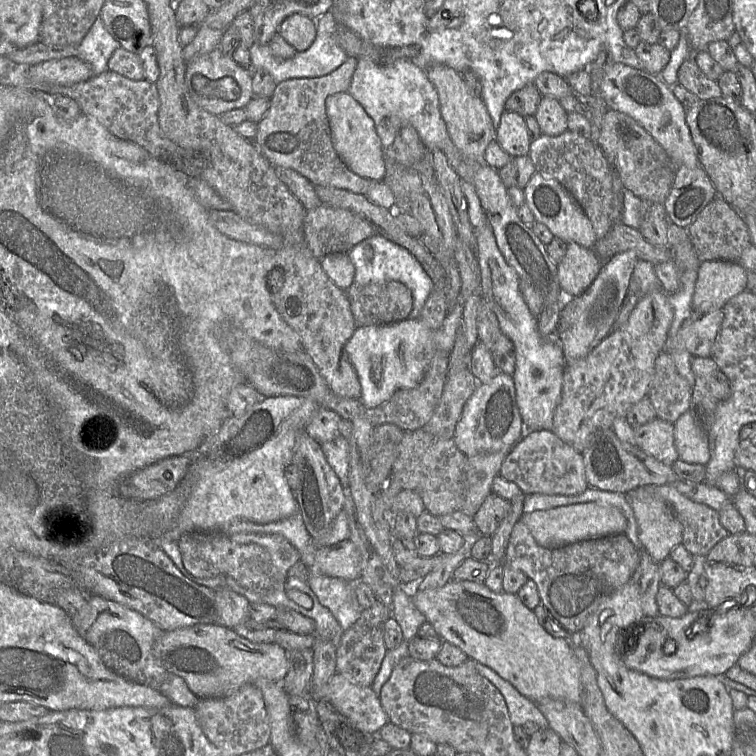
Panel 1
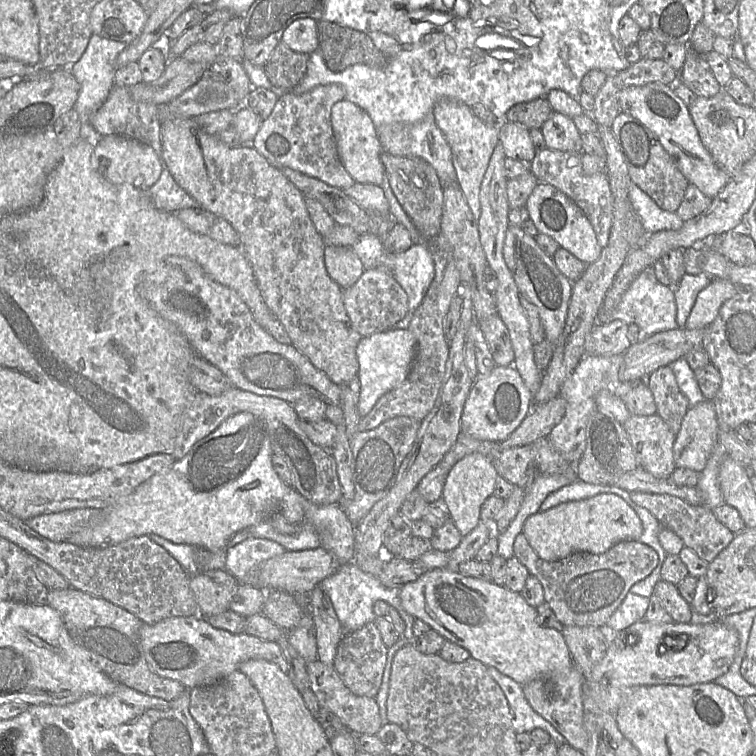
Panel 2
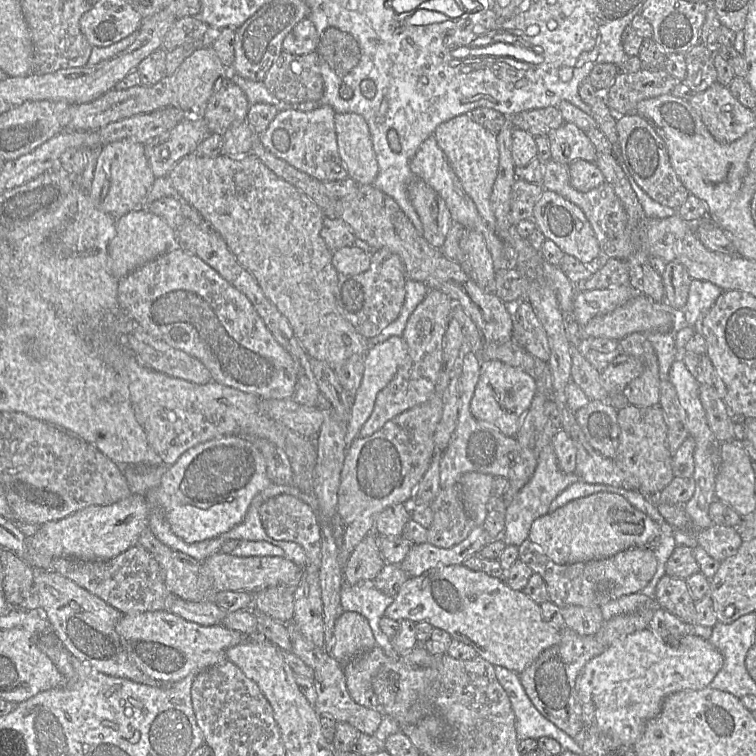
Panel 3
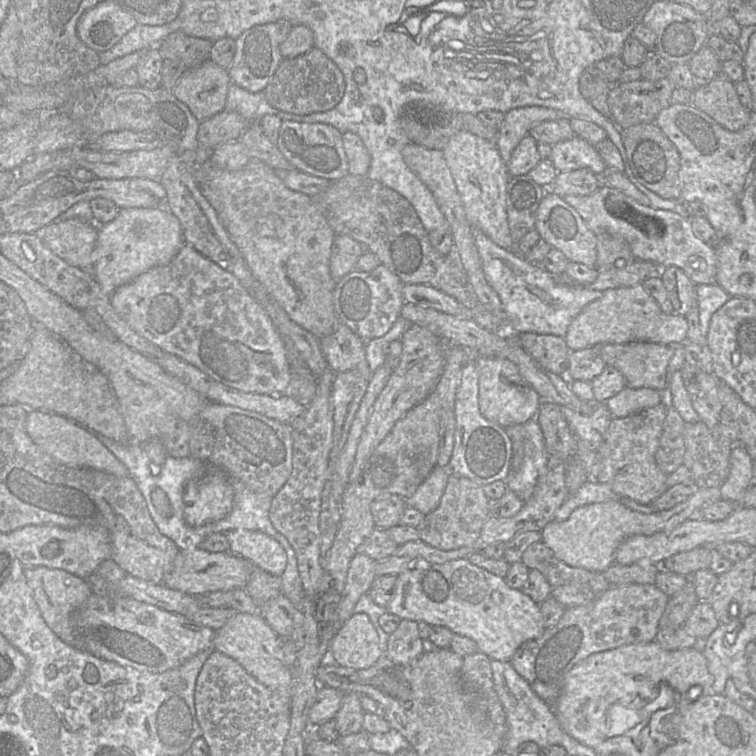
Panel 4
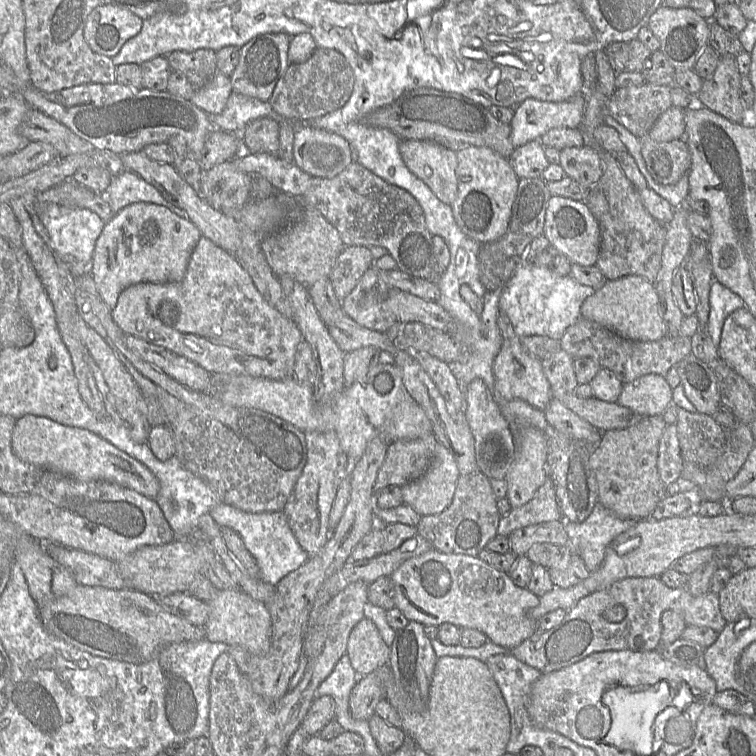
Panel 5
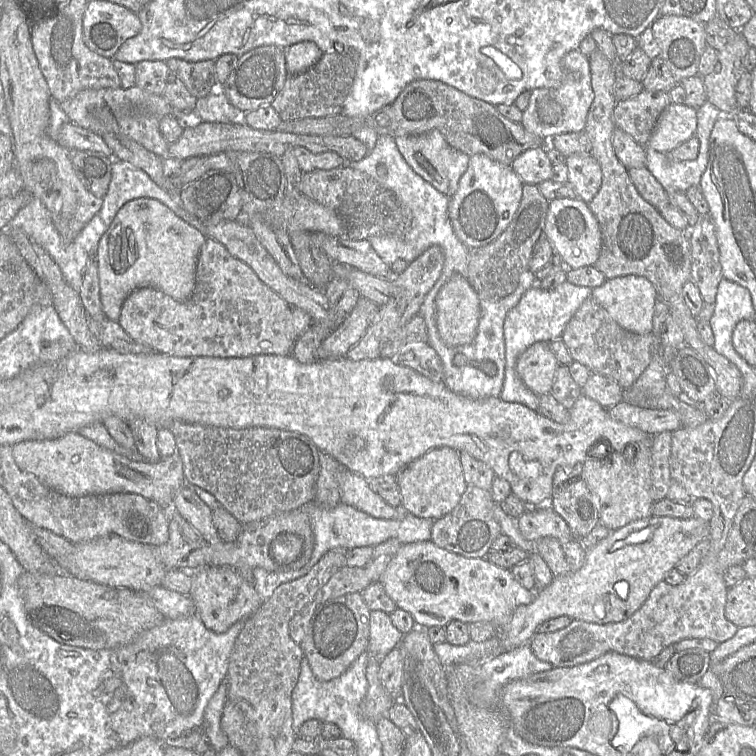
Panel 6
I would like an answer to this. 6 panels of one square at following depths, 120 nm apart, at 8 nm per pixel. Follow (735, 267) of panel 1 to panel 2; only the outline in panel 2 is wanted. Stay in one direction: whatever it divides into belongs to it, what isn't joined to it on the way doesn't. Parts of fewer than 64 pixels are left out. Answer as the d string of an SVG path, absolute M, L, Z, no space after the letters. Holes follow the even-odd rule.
M713 278L709 285L699 292L685 327L690 330L706 329L716 319L721 306L738 292L739 289L730 281Z

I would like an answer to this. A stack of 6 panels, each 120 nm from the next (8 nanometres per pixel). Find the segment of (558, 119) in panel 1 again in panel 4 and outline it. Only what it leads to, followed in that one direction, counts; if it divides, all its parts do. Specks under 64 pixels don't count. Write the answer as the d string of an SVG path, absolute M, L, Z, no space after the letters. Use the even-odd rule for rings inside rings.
M576 135L570 140L552 145L552 156L558 172L587 168L599 176L607 168L596 148Z

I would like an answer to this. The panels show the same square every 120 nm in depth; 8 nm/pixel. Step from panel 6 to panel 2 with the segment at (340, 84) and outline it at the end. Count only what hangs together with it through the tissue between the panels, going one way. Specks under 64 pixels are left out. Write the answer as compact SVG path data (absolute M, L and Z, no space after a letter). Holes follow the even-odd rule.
M281 41L265 66L266 75L272 85L291 90L305 76L308 59L309 54L295 52Z

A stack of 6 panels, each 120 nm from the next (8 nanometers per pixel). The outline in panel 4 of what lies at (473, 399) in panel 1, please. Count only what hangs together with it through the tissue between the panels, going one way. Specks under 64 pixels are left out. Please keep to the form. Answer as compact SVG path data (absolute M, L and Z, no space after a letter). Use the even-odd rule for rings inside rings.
M484 358L478 362L480 363L479 410L487 420L506 429L536 417L542 399L520 375L515 363L505 358Z

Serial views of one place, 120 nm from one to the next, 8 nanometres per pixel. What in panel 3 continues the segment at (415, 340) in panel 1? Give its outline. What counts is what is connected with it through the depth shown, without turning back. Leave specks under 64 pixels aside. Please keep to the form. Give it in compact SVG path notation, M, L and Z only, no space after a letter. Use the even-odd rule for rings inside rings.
M402 336L390 337L386 341L367 349L364 354L363 377L355 394L350 410L350 419L347 424L347 433L345 436L346 451L352 442L359 436L360 429L371 416L378 393L382 391L393 379L406 355L407 344Z

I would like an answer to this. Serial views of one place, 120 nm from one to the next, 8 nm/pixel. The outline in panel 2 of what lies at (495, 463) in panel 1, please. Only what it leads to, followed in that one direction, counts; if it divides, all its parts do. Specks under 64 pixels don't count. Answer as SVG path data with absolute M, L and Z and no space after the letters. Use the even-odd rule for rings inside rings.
M558 396L547 403L533 406L521 425L506 440L499 442L501 447L521 447L547 438L564 417L566 405L566 400ZM480 453L466 455L449 472L442 498L450 519L462 537L469 534L479 524L481 507L490 496L494 495L498 477L493 463Z

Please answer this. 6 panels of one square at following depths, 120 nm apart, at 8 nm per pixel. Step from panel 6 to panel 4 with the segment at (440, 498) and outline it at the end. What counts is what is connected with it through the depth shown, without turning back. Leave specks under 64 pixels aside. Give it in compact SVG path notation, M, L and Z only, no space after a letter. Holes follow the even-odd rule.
M449 465L436 466L419 485L414 494L405 499L406 505L419 510L425 515L435 510L440 504L450 475Z

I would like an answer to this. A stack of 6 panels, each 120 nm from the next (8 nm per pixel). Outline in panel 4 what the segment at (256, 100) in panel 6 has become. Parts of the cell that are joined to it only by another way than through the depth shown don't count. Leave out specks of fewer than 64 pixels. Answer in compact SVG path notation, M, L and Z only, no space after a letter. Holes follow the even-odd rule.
M286 20L256 25L244 31L236 39L233 62L227 69L232 84L250 92L263 92L283 60L280 45L285 41L293 25Z

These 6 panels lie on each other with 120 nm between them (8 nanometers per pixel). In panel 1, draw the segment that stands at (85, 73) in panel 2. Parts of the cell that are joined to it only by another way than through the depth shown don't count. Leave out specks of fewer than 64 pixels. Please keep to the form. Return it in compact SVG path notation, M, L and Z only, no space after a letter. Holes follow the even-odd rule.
M98 16L78 45L77 57L91 65L95 76L109 70L108 61L118 48L121 48L120 44L110 35Z

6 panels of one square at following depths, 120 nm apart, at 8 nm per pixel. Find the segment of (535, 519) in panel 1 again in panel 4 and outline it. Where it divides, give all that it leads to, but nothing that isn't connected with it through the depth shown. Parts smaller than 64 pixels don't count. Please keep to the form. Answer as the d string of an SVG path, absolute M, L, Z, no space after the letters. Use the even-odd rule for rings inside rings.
M711 487L697 488L686 501L669 510L652 514L631 510L615 500L593 503L576 508L565 521L548 523L541 530L541 542L565 564L600 573L615 563L617 549L628 537L650 536L658 532L671 531L684 521L694 518L706 505L719 500L721 500L720 488Z

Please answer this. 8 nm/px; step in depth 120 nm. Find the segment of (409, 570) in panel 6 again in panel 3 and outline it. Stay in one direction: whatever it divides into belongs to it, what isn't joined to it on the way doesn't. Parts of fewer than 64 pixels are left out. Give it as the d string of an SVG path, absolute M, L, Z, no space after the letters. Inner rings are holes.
M463 564L434 568L409 578L384 616L396 621L428 622L473 647L478 656L493 666L502 666L517 674L561 638L561 629L546 622L540 605L523 591L513 590L504 580L470 570Z

